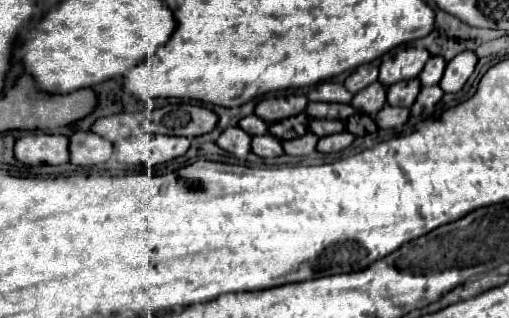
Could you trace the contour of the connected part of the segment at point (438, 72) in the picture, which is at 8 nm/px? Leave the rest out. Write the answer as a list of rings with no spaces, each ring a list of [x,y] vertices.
[[[432,56],[432,58],[426,62],[426,66],[424,66],[422,74],[420,74],[422,86],[438,84],[440,78],[442,78],[442,74],[444,74],[444,68],[446,68],[446,60],[444,60],[442,56]]]

